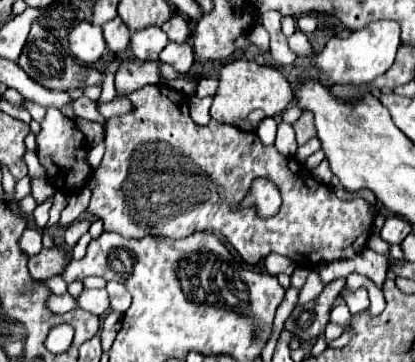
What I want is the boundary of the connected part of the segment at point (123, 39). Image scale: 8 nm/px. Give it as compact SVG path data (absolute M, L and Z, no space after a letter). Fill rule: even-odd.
M115 18L107 24L101 26L103 28L103 38L107 42L107 48L115 54L119 52L125 52L127 46L129 46L129 38L131 38L131 30L123 24L123 20Z

